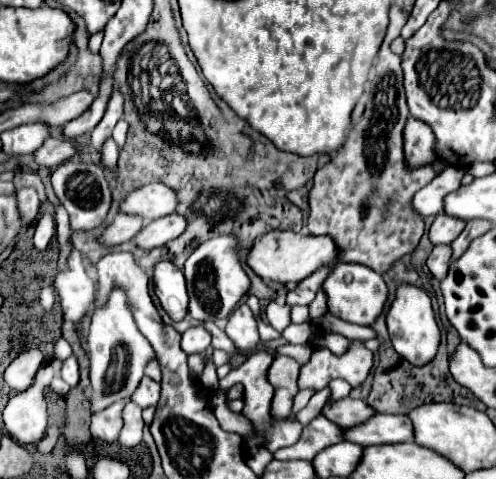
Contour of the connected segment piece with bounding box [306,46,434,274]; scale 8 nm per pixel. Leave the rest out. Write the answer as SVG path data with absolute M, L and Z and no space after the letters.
M384 46L378 52L378 64L374 64L368 80L370 102L362 114L362 120L354 124L346 144L332 156L332 160L318 168L314 176L314 186L310 190L310 216L308 216L308 232L312 236L326 234L334 240L340 250L344 262L364 264L378 274L390 270L390 266L406 254L412 254L424 234L424 222L418 214L412 214L412 194L416 194L422 186L426 186L434 174L432 166L422 166L416 170L408 170L404 166L404 152L402 152L402 130L408 118L408 106L402 86L402 68L400 56L396 56L390 48Z

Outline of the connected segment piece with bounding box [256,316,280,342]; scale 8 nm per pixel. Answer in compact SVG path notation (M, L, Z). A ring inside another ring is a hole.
M260 316L256 318L258 320L258 330L260 330L260 338L266 342L266 340L274 340L274 338L280 338L280 334L276 334L276 330L270 326L270 324L266 324Z

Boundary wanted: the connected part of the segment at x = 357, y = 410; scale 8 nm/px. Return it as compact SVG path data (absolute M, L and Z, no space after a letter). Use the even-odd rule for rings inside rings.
M346 396L342 400L328 400L322 408L322 414L340 428L352 428L366 422L374 410L364 400L352 400Z

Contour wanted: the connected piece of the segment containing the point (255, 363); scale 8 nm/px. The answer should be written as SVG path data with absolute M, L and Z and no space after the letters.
M258 350L254 354L250 354L246 358L244 364L240 364L240 367L231 370L223 379L220 379L219 385L233 385L241 383L244 386L244 408L242 408L242 416L250 420L254 432L250 436L246 436L246 446L264 446L268 448L270 452L276 452L284 446L292 446L296 442L296 438L300 438L300 430L302 430L302 424L300 422L292 422L292 420L276 420L272 414L270 414L270 404L272 404L272 396L274 396L274 388L272 384L268 382L266 378L266 372L270 364L272 364L272 356L266 352L266 350Z

